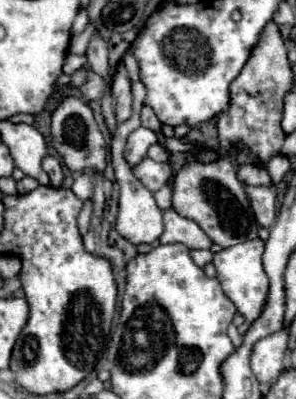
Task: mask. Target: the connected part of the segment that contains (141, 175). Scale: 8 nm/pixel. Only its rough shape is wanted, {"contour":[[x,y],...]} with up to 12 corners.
{"contour":[[143,159],[133,175],[157,191],[171,179],[171,165]]}

